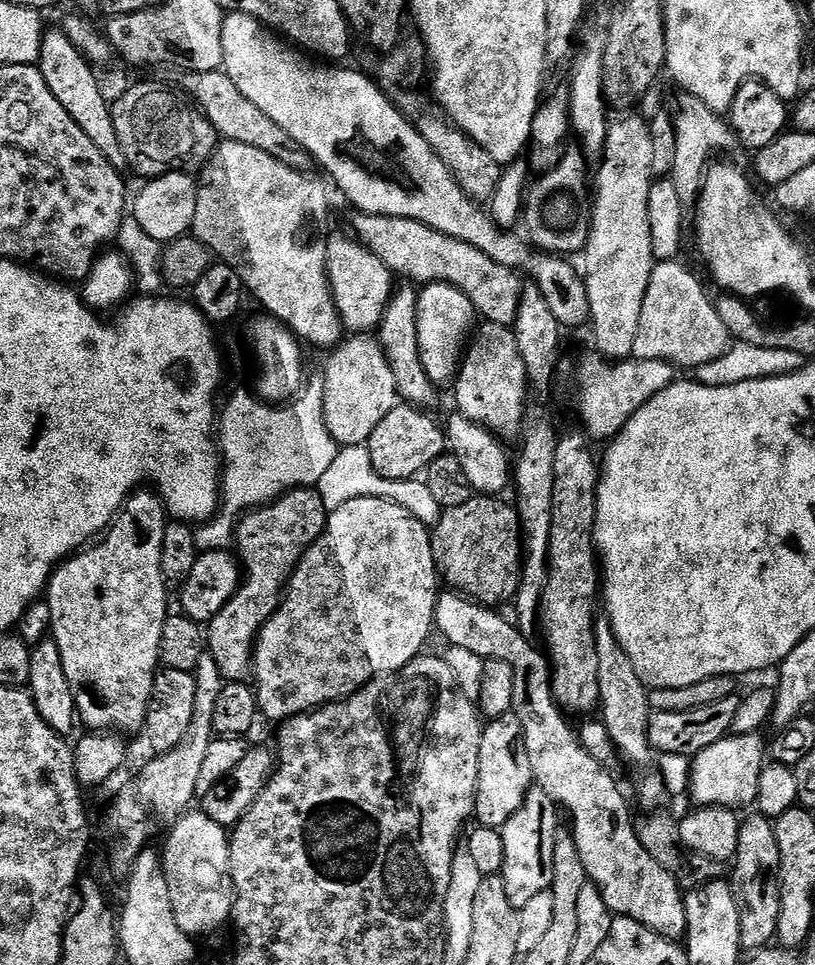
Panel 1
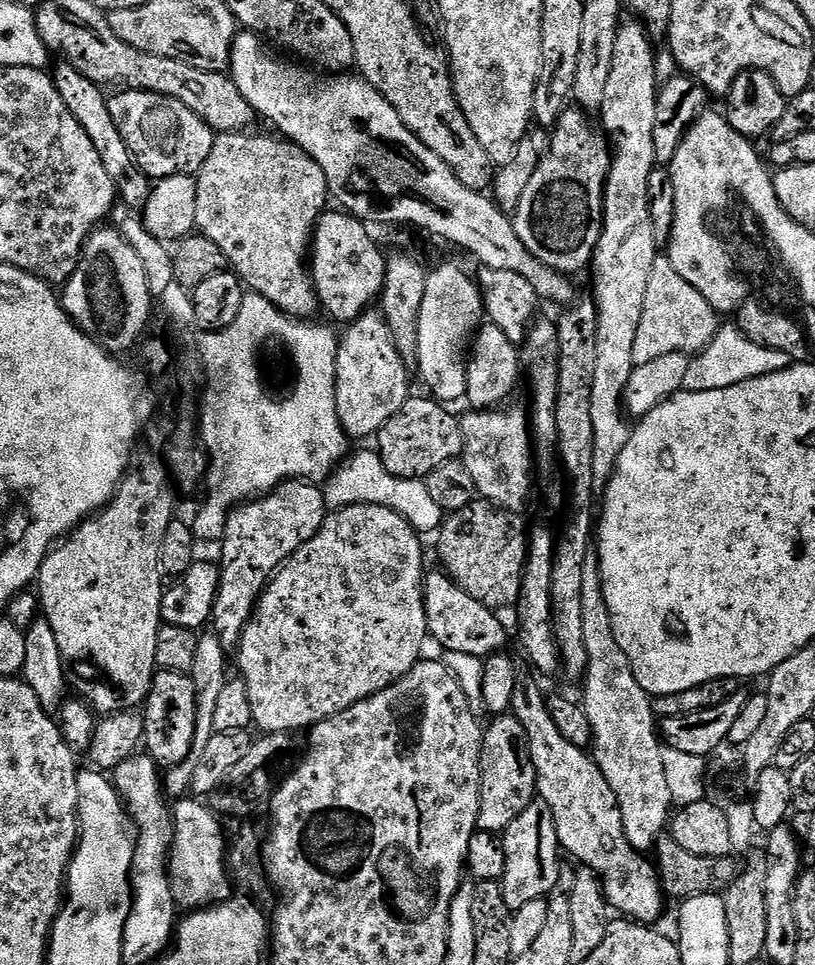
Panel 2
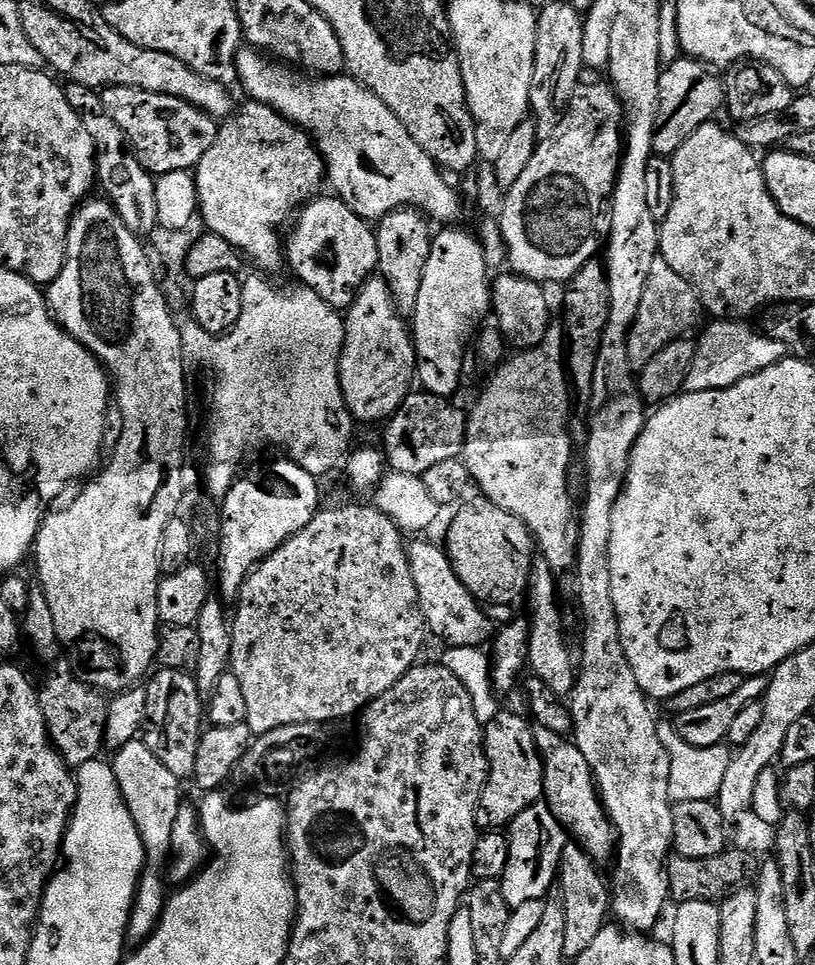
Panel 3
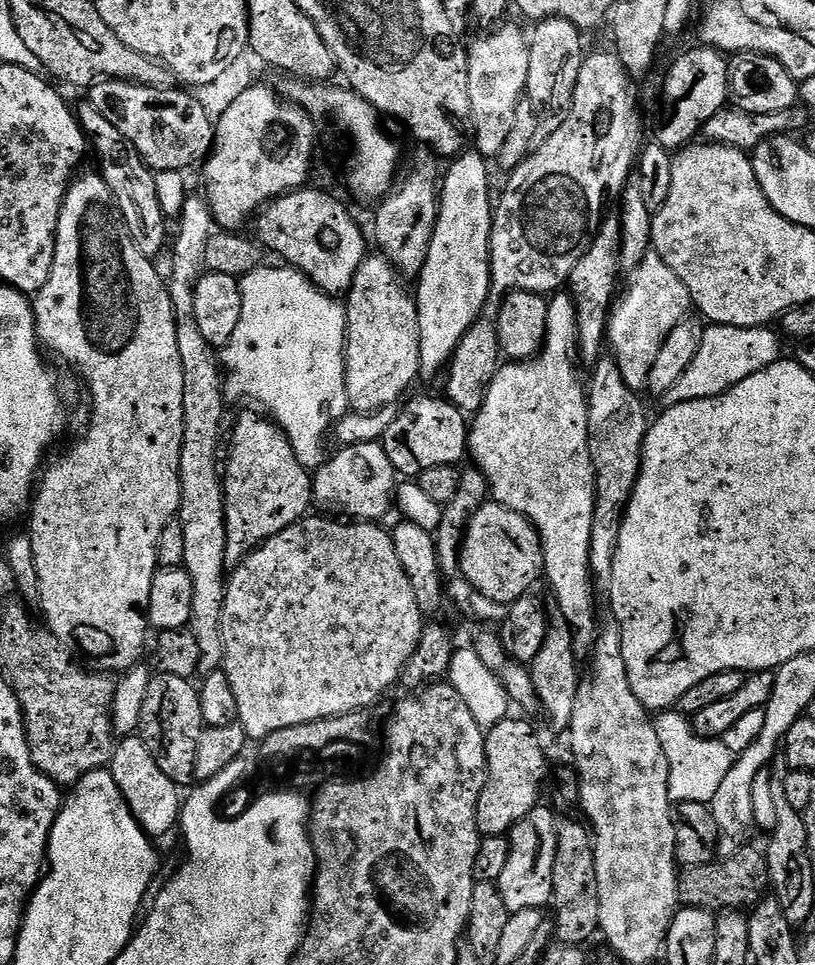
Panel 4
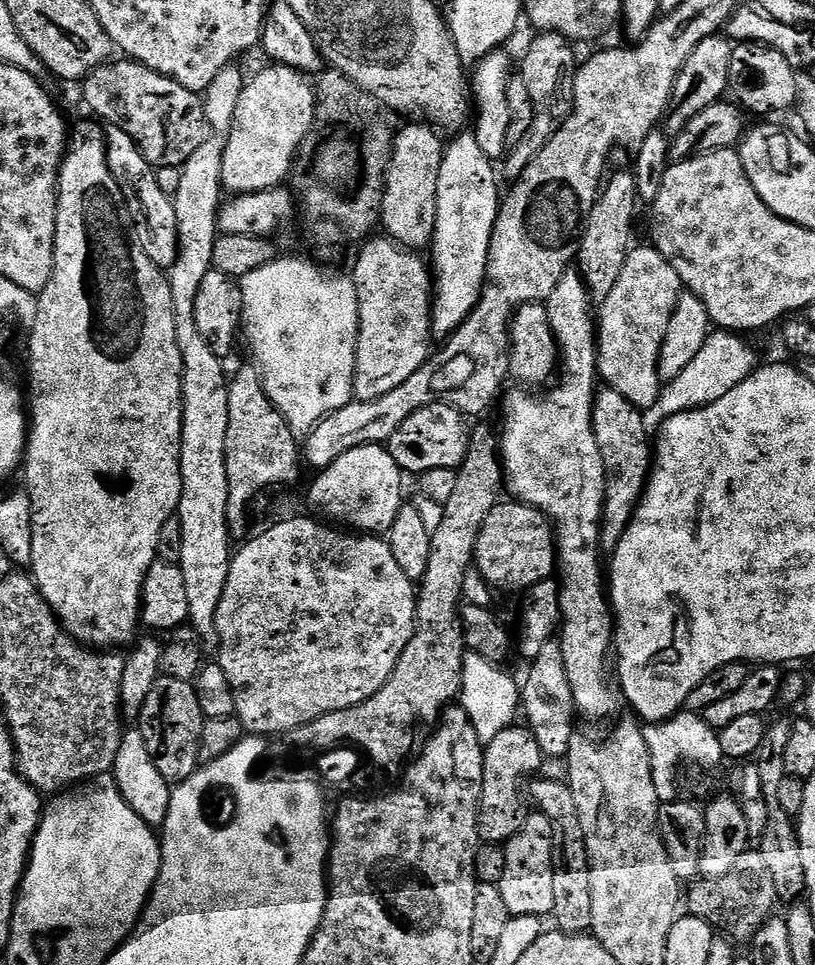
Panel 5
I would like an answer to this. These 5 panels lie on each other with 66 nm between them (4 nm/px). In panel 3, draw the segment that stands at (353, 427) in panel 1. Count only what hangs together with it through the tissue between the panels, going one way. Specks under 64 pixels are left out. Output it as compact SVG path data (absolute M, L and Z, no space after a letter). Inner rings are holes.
M382 278L366 281L344 316L344 345L340 351L340 385L353 421L387 421L413 391L416 346L409 321L400 315Z

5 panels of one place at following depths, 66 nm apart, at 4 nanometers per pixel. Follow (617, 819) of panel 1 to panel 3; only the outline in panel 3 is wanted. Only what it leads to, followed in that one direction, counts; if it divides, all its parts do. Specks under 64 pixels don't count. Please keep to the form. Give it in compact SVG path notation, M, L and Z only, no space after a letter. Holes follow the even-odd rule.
M416 538L407 545L408 561L414 578L414 584L418 590L420 599L420 613L424 615L424 623L427 631L432 632L440 640L445 640L445 645L453 648L472 650L479 644L487 645L494 636L493 621L488 619L487 611L479 600L466 590L466 586L458 578L454 566L450 562L447 551L440 548L428 538ZM545 727L536 732L536 745L544 759L544 800L552 807L565 833L590 853L593 860L604 862L611 852L613 855L617 851L616 829L608 818L590 766L586 758L582 758L582 750L578 750L571 739Z

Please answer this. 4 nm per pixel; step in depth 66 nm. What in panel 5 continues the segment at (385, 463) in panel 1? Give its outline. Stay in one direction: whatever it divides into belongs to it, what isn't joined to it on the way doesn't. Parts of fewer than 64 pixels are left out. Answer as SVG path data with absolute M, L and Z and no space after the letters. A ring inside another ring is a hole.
M431 404L406 418L398 430L387 442L387 450L393 456L394 462L404 474L419 474L426 470L439 468L459 468L460 463L466 458L468 449L469 425L465 417L456 408L448 404Z

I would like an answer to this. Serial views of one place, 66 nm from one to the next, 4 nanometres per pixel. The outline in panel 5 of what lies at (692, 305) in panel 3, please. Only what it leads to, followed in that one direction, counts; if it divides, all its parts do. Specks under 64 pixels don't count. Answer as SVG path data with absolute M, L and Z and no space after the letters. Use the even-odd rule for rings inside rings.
M645 246L633 247L626 258L626 266L622 266L622 274L618 278L618 282L614 286L614 290L610 290L610 298L606 298L598 308L598 376L607 387L612 388L618 394L622 394L622 398L626 398L626 402L630 402L636 408L641 410L652 405L654 399L654 388L652 392L652 376L654 380L654 369L660 363L660 347L666 338L666 326L670 326L670 318L676 309L676 303L680 301L682 295L682 285L680 283L680 275L674 270L674 266L670 266L670 262L666 262L666 258L657 248Z

